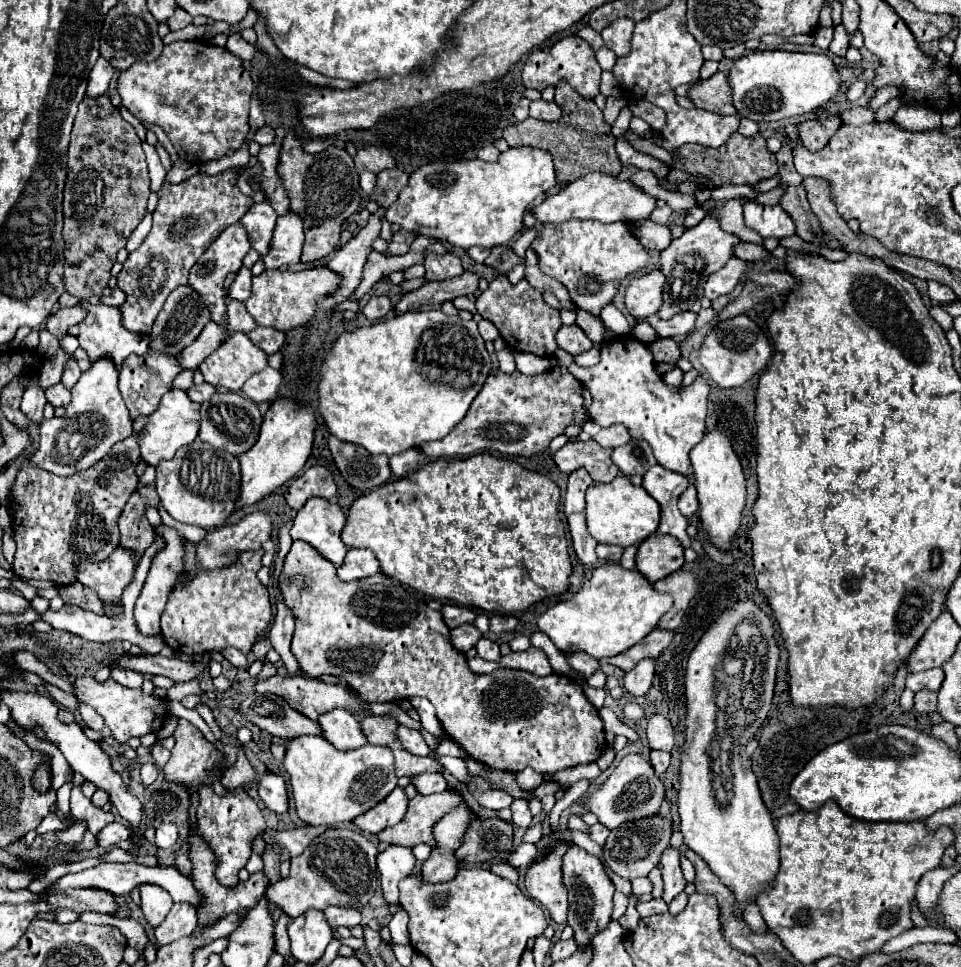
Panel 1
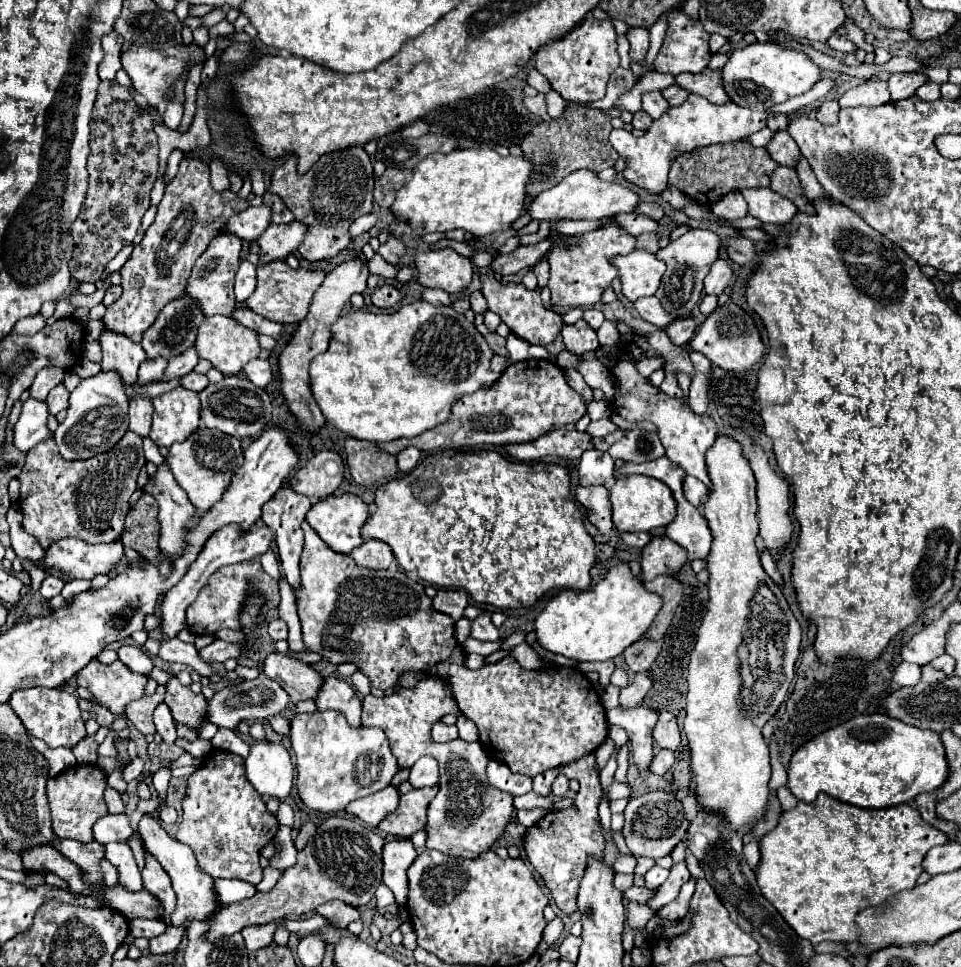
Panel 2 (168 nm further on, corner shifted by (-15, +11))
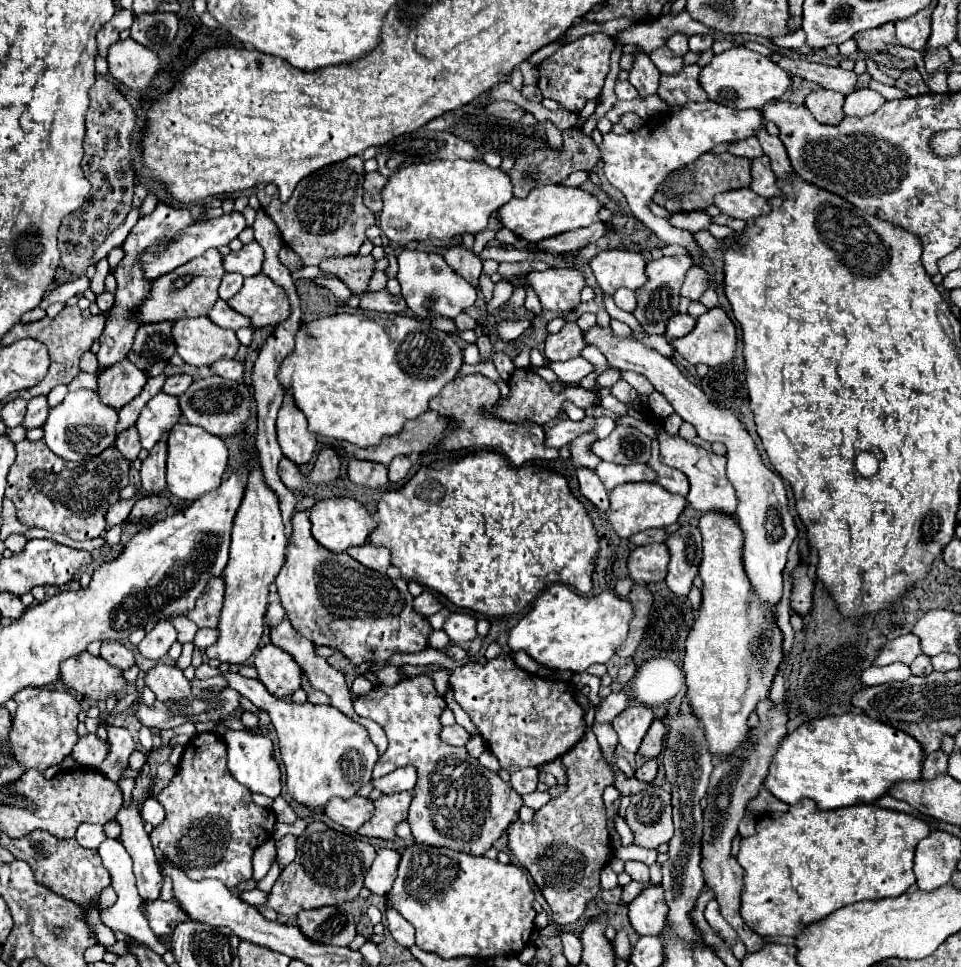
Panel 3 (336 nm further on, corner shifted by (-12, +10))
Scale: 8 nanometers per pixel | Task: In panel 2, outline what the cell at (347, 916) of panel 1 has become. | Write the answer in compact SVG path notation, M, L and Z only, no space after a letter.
M327 901L323 905L319 905L315 909L315 913L319 913L321 917L325 917L333 927L337 929L347 929L347 925L351 921L359 919L359 911L343 901Z

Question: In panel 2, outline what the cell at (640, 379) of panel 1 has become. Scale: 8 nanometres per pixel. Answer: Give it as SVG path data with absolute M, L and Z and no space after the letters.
M621 351L621 361L617 361L611 371L617 379L617 385L615 385L617 395L611 401L613 411L619 413L627 421L651 421L651 423L655 423L655 427L659 431L659 439L665 447L667 459L677 463L689 475L701 479L707 485L707 491L711 491L713 485L711 485L711 479L707 475L705 453L713 445L713 441L717 439L719 427L707 415L695 415L689 409L689 405L683 405L681 399L671 399L665 393L661 393L657 387L653 387L647 377L643 377L635 371L635 359L627 351Z

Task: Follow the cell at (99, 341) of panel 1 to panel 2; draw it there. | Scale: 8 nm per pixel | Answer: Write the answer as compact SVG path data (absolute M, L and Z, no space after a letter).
M105 331L99 343L103 347L101 371L115 371L119 373L119 377L123 377L123 383L135 385L135 381L139 379L139 365L147 359L143 347L139 343L133 343L125 335L111 331Z

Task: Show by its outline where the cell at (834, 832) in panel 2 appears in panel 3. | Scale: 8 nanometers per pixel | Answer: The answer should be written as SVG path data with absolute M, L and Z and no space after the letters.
M802 800L788 812L766 814L758 820L756 834L742 838L738 852L738 864L744 868L742 918L764 936L798 936L810 924L824 920L844 906L860 900L900 896L914 884L914 850L928 834L930 826L922 820L876 804L820 810L814 800Z

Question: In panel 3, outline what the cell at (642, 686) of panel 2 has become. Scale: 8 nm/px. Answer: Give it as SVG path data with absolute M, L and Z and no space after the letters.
M612 692L608 698L602 700L602 704L596 708L596 720L598 722L612 722L622 710L626 710L628 704L628 694L626 692Z

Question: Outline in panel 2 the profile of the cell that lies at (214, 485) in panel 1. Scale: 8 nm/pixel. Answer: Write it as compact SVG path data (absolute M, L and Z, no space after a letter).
M201 427L195 433L191 433L191 437L187 437L187 441L175 443L169 449L167 463L173 471L179 487L187 493L189 501L199 511L209 511L221 499L233 473L243 463L243 449L241 449L241 443L237 437L219 433L219 429Z

